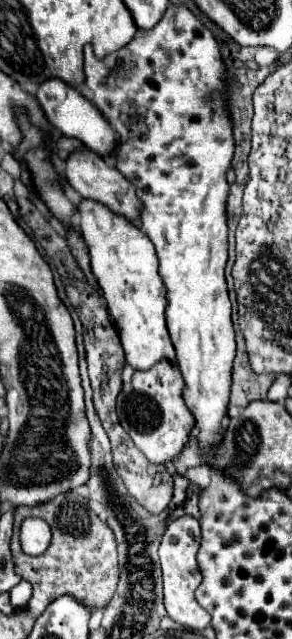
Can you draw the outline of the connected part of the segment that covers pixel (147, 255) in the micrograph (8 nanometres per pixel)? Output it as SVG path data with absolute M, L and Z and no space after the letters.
M82 199L78 205L80 233L86 241L92 273L98 279L98 287L106 299L106 307L114 329L118 331L126 363L134 369L146 371L160 359L176 361L174 347L168 337L164 307L166 289L158 275L158 257L152 241L130 221L110 213L98 201Z

